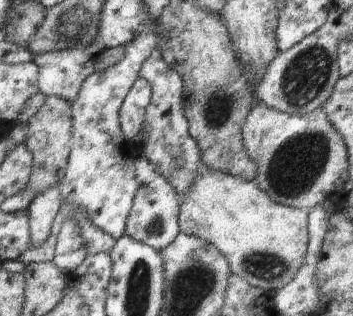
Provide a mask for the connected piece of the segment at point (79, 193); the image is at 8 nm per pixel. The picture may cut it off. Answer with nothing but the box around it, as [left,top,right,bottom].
[60,32,157,240]

